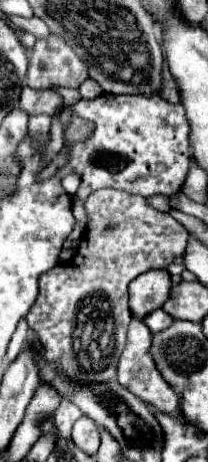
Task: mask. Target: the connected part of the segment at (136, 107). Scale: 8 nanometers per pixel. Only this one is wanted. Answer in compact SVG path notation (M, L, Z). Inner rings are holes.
M101 94L95 100L79 100L73 106L73 112L95 122L95 132L87 140L75 142L69 164L57 170L57 176L69 172L81 176L75 202L75 222L79 226L85 228L89 224L85 200L99 188L115 188L145 198L153 194L165 194L171 198L181 190L191 164L187 140L189 124L181 104L169 104L161 96L141 98Z

